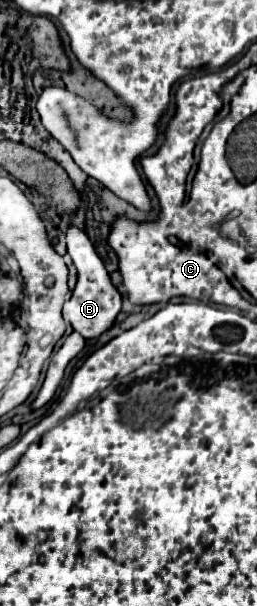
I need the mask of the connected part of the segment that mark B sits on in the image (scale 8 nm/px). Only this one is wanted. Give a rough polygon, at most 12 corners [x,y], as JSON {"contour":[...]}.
{"contour":[[75,226],[67,250],[79,270],[63,305],[83,338],[115,324],[123,298],[95,246]]}

